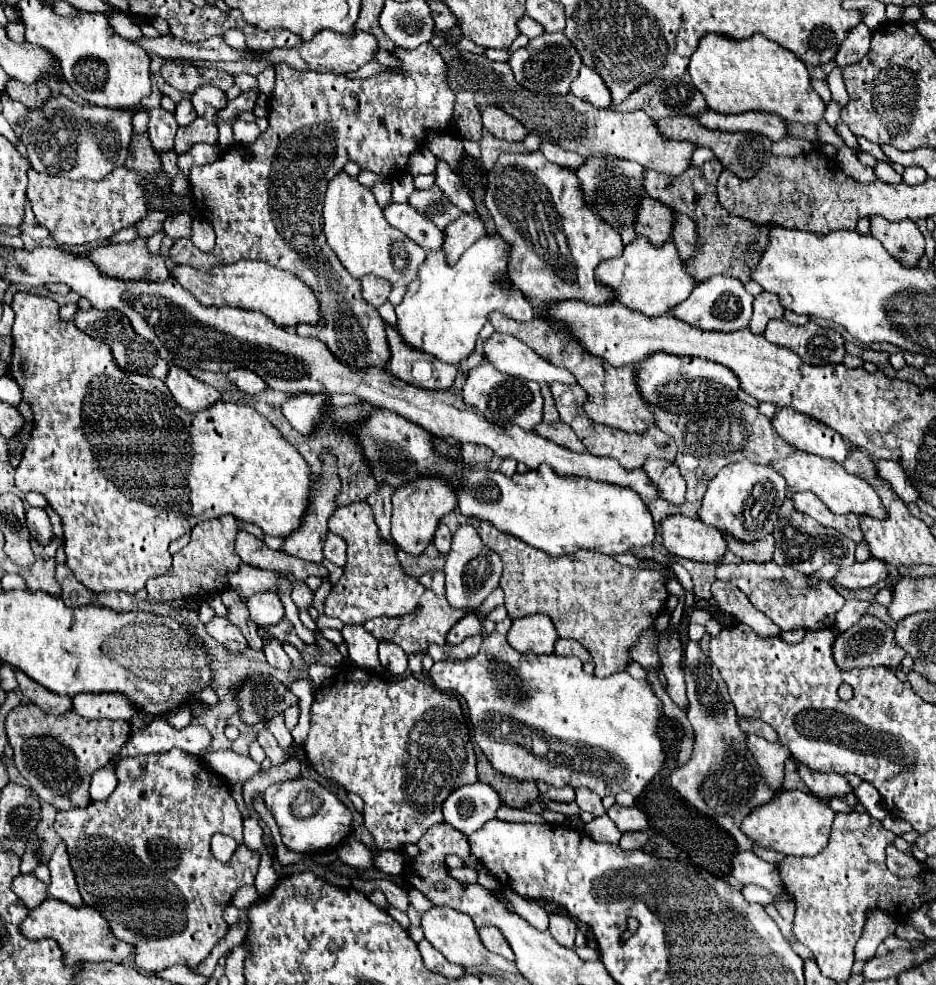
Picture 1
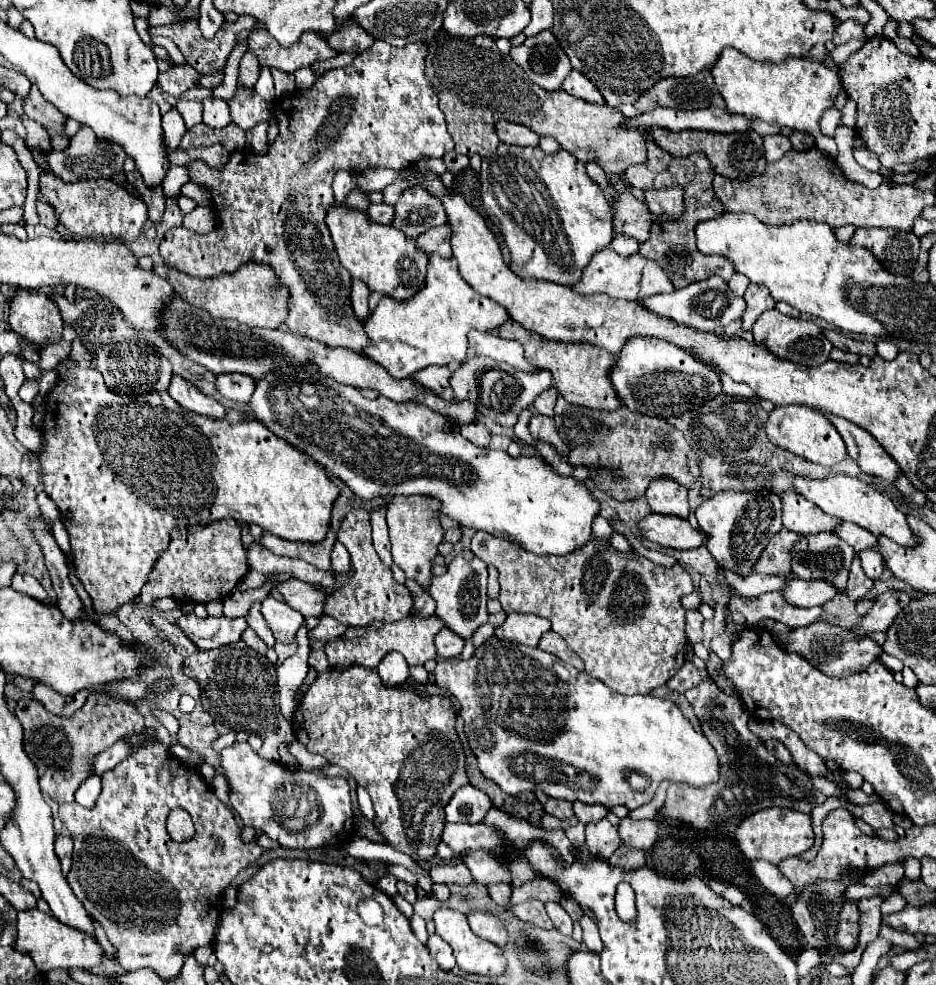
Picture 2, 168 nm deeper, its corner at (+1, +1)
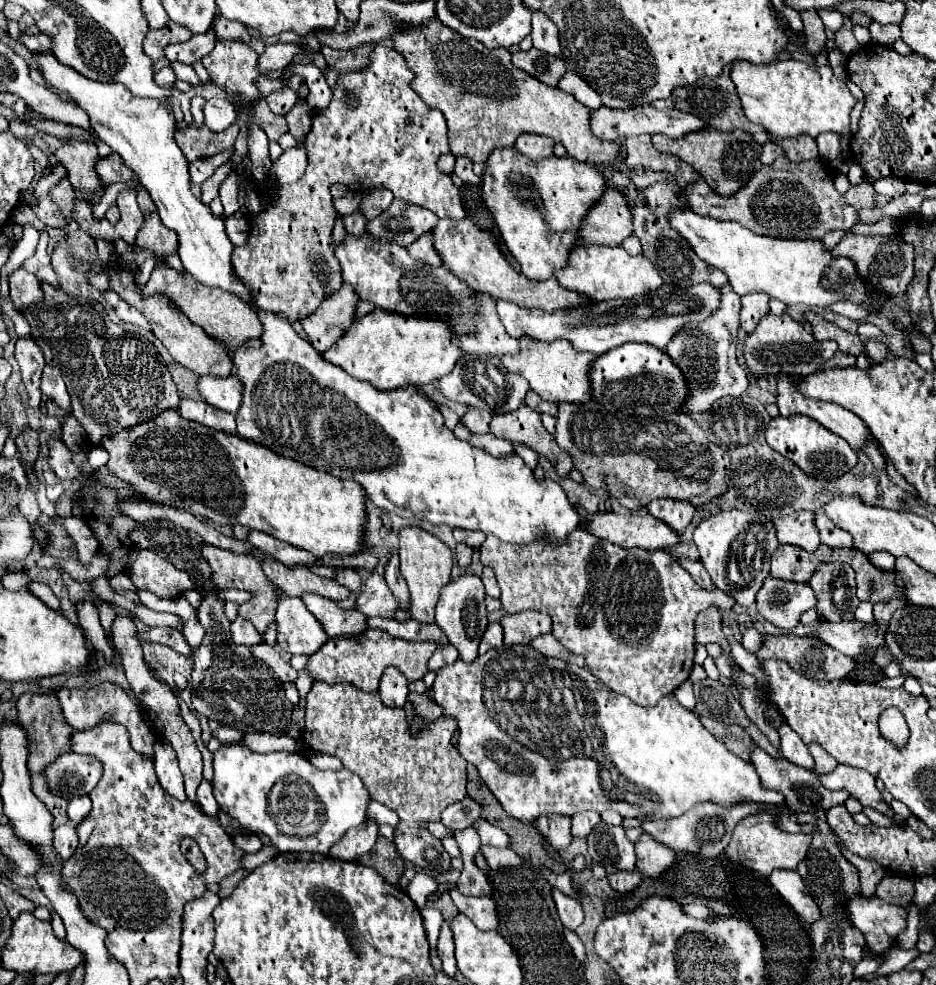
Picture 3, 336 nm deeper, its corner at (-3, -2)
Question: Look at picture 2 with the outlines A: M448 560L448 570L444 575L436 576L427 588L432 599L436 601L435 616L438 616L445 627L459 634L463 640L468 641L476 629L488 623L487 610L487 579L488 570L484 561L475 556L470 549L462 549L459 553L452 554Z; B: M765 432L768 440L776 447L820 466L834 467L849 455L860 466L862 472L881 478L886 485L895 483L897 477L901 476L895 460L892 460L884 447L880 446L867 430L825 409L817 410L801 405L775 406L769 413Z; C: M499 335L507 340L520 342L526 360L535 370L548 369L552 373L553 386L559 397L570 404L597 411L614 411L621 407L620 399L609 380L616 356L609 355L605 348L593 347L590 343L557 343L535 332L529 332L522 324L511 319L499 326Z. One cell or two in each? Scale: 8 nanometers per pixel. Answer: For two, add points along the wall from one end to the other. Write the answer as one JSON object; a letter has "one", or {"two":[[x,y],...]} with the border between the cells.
{"A":"one","B":{"two":[[819,410],[841,438],[848,454]]},"C":"one"}

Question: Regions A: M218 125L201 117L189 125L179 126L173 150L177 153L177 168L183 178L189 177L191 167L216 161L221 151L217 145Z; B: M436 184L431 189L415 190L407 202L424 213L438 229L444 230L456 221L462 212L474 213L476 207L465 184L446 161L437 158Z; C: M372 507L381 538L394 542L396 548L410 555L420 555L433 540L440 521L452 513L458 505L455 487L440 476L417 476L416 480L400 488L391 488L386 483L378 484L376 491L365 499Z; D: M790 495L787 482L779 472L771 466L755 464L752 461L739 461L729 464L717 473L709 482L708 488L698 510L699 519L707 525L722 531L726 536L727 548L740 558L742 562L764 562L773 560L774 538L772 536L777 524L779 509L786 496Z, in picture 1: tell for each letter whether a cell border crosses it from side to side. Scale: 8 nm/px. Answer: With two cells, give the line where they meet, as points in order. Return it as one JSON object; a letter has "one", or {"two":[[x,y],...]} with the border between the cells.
{"A":{"two":[[216,144],[196,142],[178,156]]},"B":{"two":[[436,183],[448,200],[462,211]]},"C":{"two":[[394,488],[391,493],[391,514],[389,517],[389,532],[394,541]]},"D":{"two":[[722,532],[724,531],[736,539],[746,542],[759,539],[769,533],[771,534]]}}

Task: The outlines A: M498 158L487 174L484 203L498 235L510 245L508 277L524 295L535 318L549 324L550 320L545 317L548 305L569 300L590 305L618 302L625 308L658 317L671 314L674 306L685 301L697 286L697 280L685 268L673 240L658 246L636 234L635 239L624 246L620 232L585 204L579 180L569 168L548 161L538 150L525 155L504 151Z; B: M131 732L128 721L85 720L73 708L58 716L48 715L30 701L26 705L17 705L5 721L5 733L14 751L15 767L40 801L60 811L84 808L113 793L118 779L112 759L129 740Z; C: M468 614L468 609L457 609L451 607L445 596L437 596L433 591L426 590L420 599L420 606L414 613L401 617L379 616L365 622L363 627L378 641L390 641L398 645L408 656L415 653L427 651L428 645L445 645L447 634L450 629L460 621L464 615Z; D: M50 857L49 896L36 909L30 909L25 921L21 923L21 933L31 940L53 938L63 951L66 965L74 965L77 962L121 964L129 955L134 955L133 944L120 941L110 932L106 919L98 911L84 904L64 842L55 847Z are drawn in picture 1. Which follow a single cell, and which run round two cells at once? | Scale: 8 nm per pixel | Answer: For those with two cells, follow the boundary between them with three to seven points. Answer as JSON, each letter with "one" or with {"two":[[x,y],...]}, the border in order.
{"A":{"two":[[624,246],[617,256],[603,261],[595,270],[595,278],[614,293],[617,301]]},"B":{"two":[[111,762],[104,764],[90,775],[88,794],[92,801]]},"C":"one","D":{"two":[[49,896],[54,896],[74,907],[79,907],[83,904]]}}

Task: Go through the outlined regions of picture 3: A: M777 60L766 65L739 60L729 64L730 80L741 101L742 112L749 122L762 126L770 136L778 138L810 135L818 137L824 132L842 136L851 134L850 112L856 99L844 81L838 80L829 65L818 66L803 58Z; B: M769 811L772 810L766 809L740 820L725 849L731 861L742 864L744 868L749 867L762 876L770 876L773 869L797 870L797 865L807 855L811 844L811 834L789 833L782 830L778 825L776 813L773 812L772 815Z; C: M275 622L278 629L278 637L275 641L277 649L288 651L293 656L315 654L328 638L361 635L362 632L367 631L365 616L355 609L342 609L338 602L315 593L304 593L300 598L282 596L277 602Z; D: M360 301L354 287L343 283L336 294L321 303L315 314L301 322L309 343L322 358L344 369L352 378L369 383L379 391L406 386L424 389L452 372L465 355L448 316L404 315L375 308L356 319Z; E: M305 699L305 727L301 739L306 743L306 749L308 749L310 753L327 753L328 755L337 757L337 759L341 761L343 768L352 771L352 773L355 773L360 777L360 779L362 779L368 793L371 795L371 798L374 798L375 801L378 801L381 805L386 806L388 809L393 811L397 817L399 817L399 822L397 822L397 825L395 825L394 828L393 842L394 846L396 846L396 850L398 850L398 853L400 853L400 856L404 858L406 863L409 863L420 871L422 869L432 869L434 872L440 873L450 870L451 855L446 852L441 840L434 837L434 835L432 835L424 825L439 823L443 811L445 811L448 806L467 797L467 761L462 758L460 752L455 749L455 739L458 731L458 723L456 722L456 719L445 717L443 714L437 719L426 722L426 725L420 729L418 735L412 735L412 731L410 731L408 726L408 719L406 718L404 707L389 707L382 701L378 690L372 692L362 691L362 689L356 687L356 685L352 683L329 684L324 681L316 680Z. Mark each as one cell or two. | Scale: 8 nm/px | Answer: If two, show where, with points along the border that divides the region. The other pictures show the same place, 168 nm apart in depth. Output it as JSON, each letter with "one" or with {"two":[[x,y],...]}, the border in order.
{"A":"one","B":"one","C":{"two":[[300,598],[304,606],[315,616],[328,637]]},"D":{"two":[[357,319],[340,336],[322,354]]},"E":"one"}

